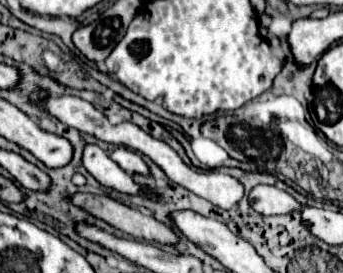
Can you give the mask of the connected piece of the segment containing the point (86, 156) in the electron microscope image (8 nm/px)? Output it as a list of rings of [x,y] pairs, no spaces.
[[[87,145],[83,153],[83,167],[103,185],[117,189],[121,193],[139,193],[143,191],[141,185],[133,181],[129,173],[125,173],[101,147]]]

